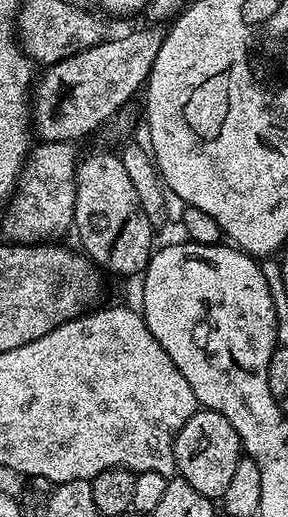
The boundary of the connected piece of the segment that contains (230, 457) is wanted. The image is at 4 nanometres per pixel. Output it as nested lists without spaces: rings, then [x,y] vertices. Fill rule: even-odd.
[[[197,409],[190,421],[182,425],[174,445],[174,453],[179,478],[194,485],[194,489],[198,489],[198,493],[202,493],[206,498],[220,501],[223,500],[230,480],[234,478],[234,469],[238,469],[242,448],[234,425],[230,425],[230,421],[222,417],[222,413]]]

